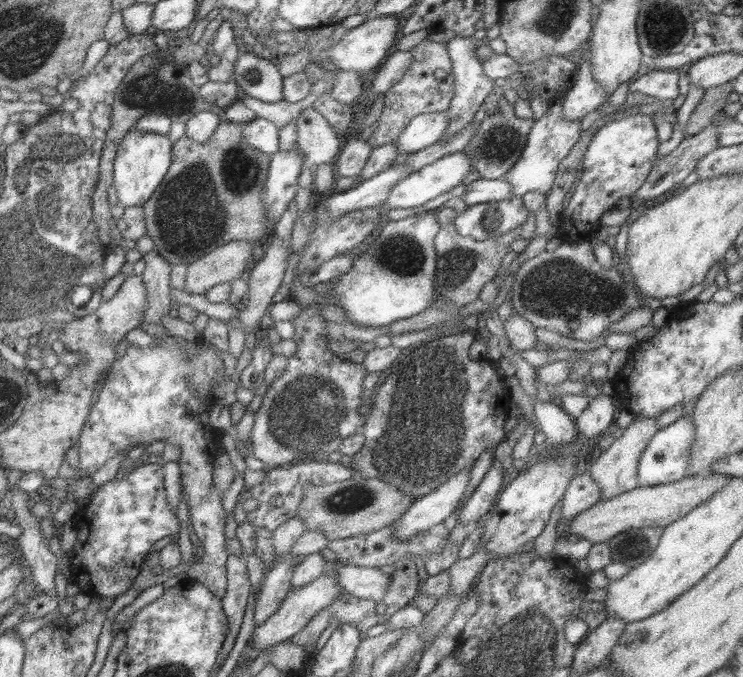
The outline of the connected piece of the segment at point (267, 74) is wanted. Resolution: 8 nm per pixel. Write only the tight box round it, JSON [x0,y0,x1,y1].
[232,52,282,104]

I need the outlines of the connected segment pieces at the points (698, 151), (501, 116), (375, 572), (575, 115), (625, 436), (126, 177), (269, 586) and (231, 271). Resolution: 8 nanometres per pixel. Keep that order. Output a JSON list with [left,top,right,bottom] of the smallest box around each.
[[630,122,719,203],[462,93,534,179],[336,564,391,604],[562,57,605,122],[587,416,658,502],[112,128,171,206],[252,554,300,625],[185,240,262,295]]

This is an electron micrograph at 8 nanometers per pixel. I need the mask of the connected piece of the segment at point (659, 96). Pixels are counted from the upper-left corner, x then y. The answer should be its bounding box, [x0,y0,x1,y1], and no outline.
[628,70,678,103]

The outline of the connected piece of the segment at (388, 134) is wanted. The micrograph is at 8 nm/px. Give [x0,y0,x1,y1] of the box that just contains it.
[366,39,454,148]

